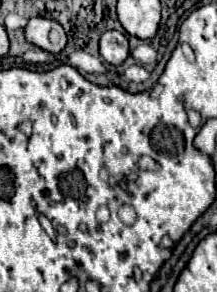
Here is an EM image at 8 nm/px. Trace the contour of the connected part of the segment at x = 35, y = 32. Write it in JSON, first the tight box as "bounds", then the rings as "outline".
{"bounds":[25,17,67,55],"outline":[[[43,17],[29,19],[29,23],[25,27],[25,37],[29,43],[33,43],[53,55],[59,55],[67,45],[67,35],[65,35],[63,27],[57,21],[43,19]]]}

